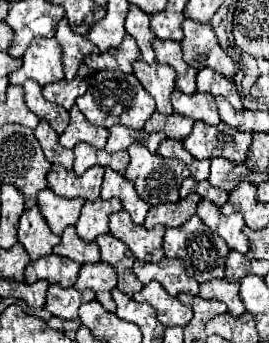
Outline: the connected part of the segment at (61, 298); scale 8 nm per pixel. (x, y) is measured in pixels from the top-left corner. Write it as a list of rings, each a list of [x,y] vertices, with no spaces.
[[[52,284],[46,292],[46,310],[62,320],[76,320],[78,308],[90,300],[94,300],[94,292],[90,290],[78,292],[74,288],[60,288],[58,284]]]

